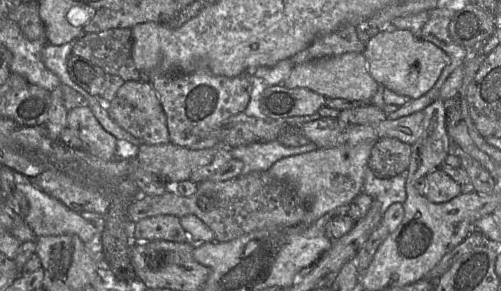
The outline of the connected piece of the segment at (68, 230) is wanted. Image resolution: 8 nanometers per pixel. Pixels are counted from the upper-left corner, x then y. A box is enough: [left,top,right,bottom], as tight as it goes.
[17,175,101,255]

